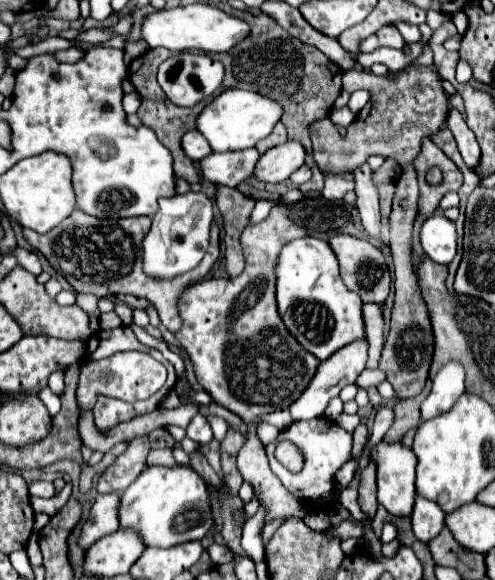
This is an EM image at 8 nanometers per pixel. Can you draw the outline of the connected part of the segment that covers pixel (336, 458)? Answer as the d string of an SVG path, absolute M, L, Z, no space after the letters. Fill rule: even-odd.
M315 417L315 419L309 419L309 421L295 421L283 433L280 432L273 443L267 445L266 454L271 471L279 477L279 481L283 485L291 485L291 493L297 499L301 499L305 503L311 503L315 497L323 497L333 489L333 477L335 477L337 469L351 459L351 433L341 429L337 423L333 423L327 417ZM282 439L291 441L297 449L301 449L301 453L303 453L303 469L299 473L293 473L293 471L285 469L275 459L275 455L273 455L275 447Z

